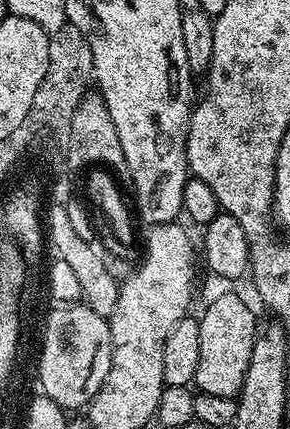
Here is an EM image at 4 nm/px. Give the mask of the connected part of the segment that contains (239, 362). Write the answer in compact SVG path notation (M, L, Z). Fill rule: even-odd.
M237 293L219 294L206 307L205 314L200 314L199 320L199 363L194 375L196 388L207 395L237 397L246 378L259 320L252 307Z

